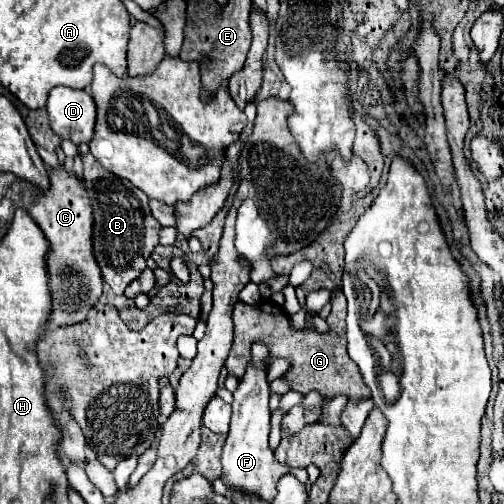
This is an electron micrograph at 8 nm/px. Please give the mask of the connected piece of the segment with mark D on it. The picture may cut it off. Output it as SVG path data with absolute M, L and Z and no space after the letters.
M56 86L48 94L48 120L56 136L72 140L76 146L88 144L94 136L96 106L86 90Z

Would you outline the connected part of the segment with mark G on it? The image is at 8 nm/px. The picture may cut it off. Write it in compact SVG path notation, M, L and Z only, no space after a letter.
M340 288L332 290L330 302L332 302L332 310L328 314L330 330L324 334L320 334L316 330L306 330L306 328L296 330L286 314L286 310L270 300L264 300L256 306L238 302L234 306L234 344L226 358L224 368L228 370L228 374L232 374L240 380L244 376L248 364L252 362L252 344L262 342L268 348L270 358L290 360L290 368L282 374L282 378L290 384L290 390L300 392L300 394L308 394L308 392L316 390L326 400L332 400L340 394L344 394L352 402L368 400L370 390L362 384L362 374L360 374L358 366L346 354L346 322L344 322L346 298L342 296Z

